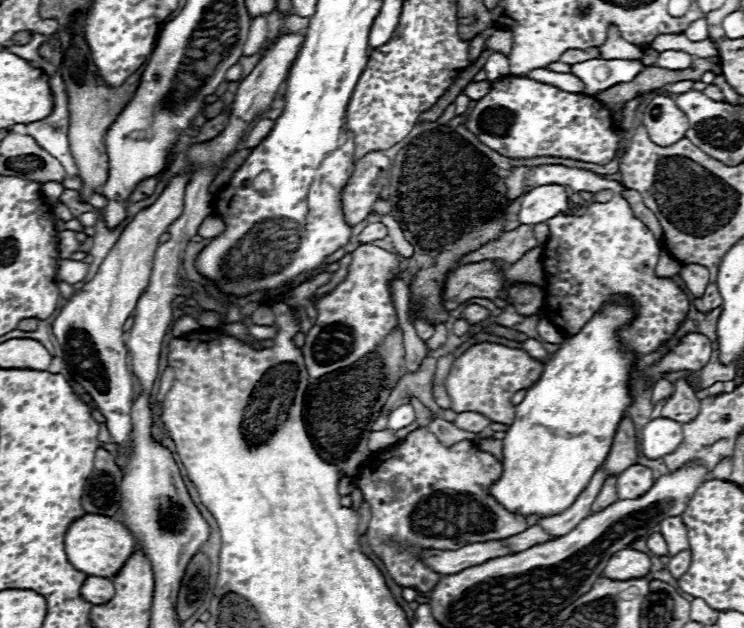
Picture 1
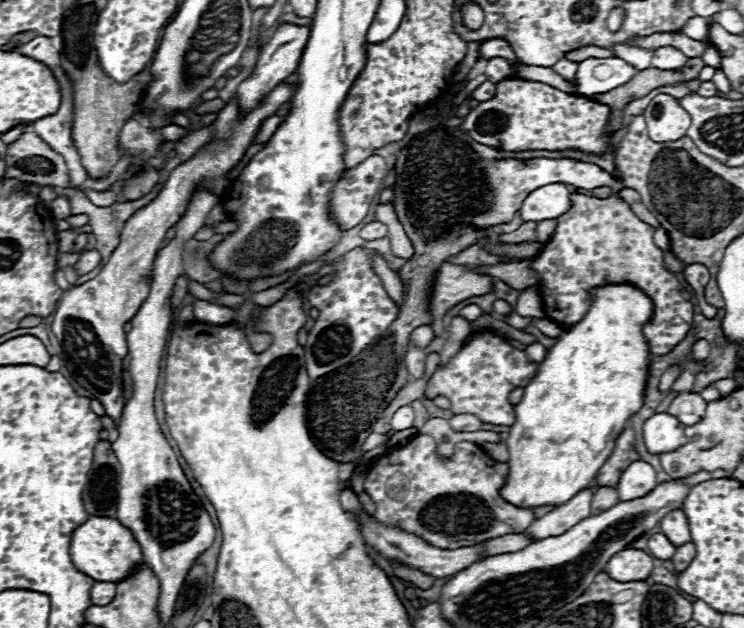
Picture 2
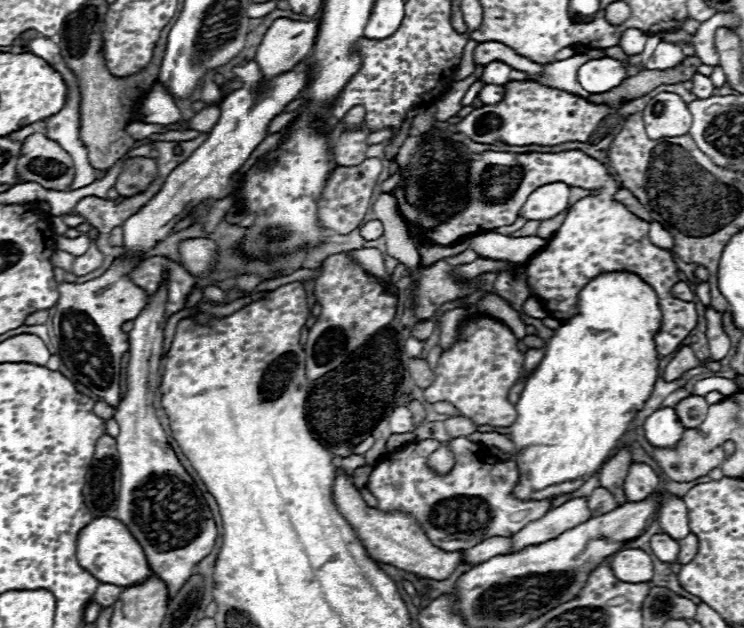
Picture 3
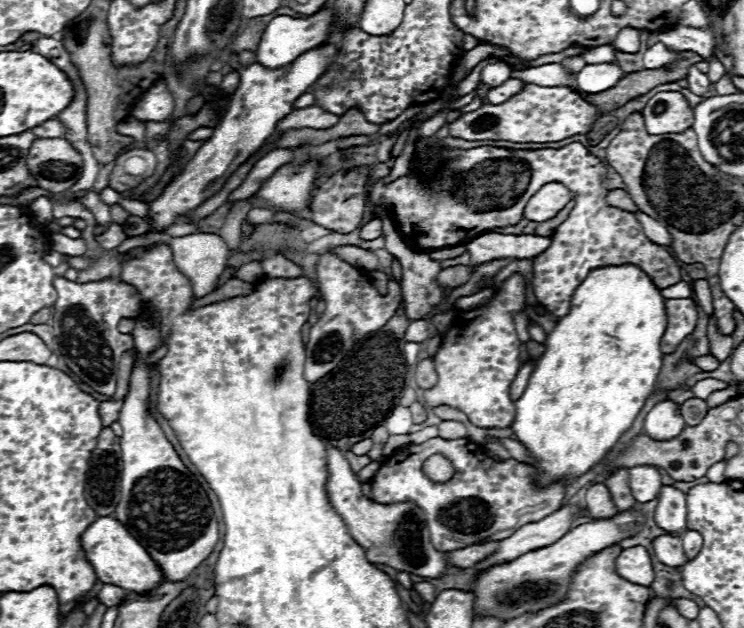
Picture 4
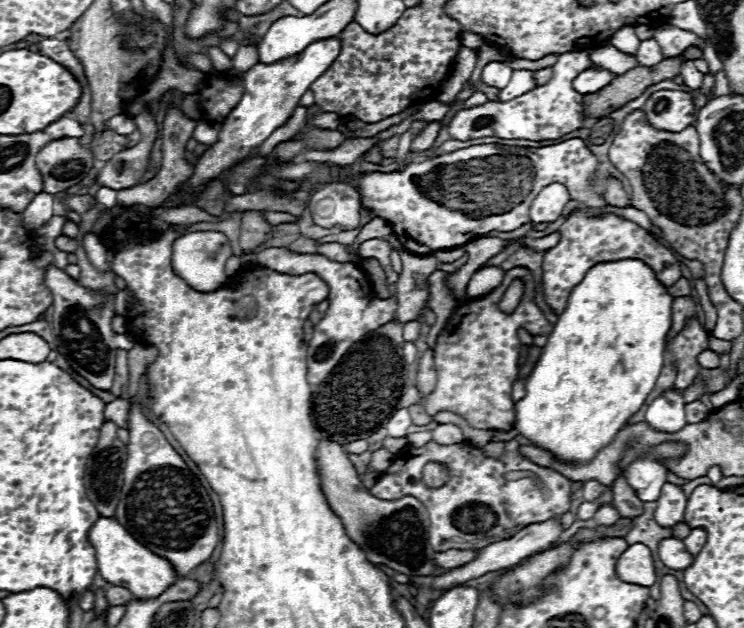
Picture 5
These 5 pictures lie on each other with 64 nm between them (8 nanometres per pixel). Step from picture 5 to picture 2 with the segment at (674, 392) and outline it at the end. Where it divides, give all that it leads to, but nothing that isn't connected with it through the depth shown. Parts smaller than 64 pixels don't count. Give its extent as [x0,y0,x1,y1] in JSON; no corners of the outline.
[644,412,686,454]

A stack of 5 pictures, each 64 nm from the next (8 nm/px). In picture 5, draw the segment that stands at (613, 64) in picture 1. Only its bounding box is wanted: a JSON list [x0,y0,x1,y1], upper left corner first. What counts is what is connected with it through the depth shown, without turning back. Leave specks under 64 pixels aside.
[572,68,616,94]

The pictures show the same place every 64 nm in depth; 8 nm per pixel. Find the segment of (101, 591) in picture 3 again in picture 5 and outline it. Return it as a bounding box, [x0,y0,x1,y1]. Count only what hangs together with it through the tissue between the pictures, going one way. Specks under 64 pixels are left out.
[106,586,134,606]

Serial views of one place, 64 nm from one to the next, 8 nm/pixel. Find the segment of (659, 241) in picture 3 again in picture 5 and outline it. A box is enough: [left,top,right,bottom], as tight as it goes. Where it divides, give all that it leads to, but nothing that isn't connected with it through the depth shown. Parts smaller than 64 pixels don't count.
[602,204,660,236]

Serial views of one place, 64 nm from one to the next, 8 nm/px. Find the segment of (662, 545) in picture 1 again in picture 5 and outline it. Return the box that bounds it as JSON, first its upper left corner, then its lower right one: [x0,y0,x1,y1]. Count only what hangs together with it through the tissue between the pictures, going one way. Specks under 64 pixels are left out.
[658,538,694,570]

